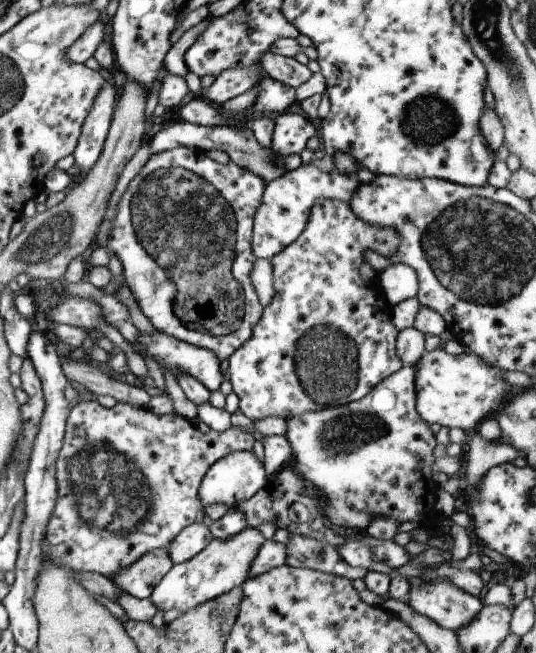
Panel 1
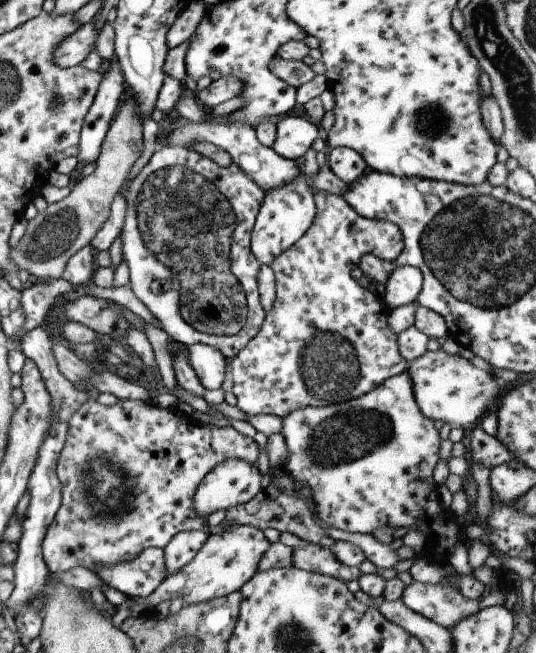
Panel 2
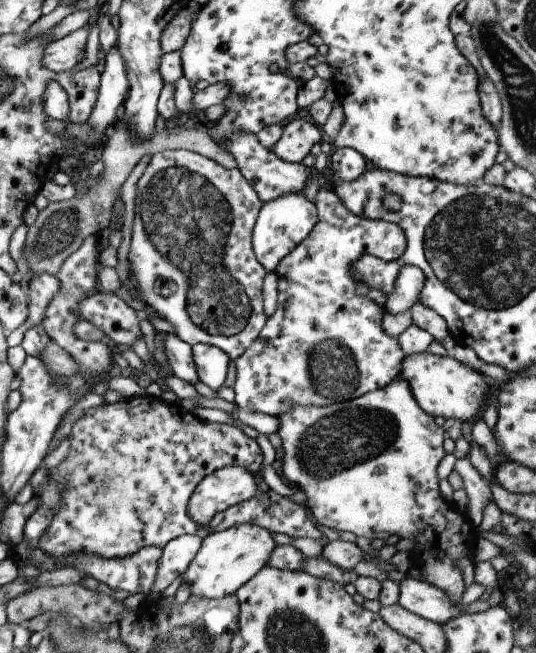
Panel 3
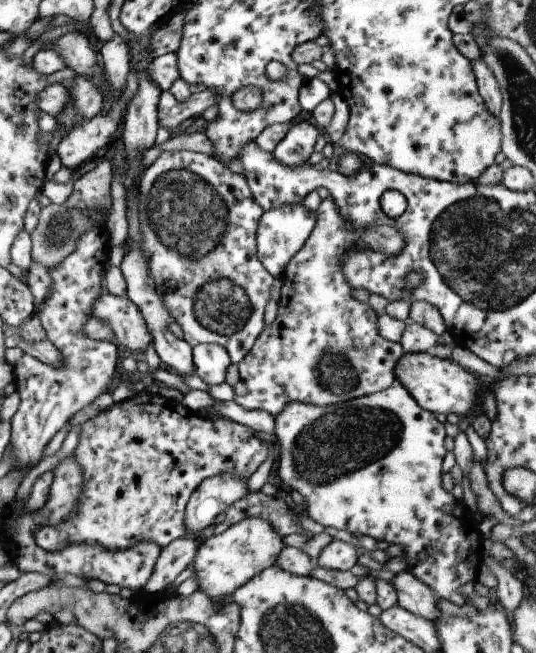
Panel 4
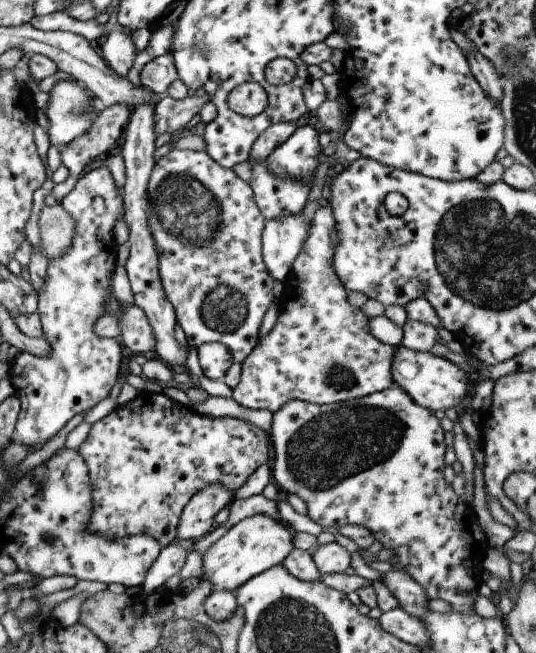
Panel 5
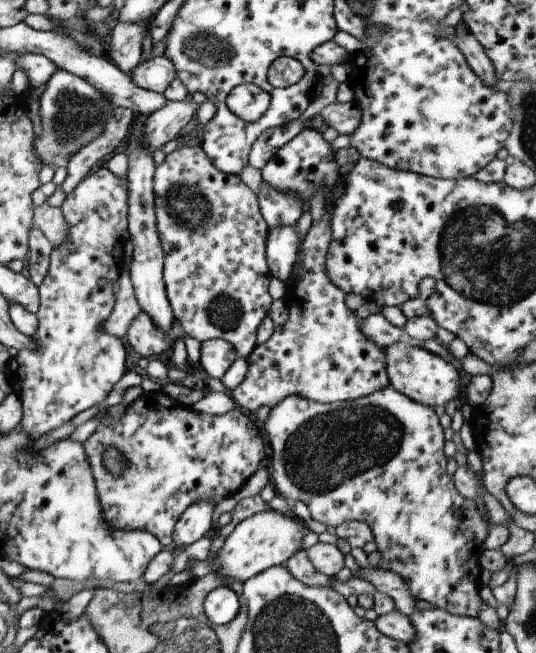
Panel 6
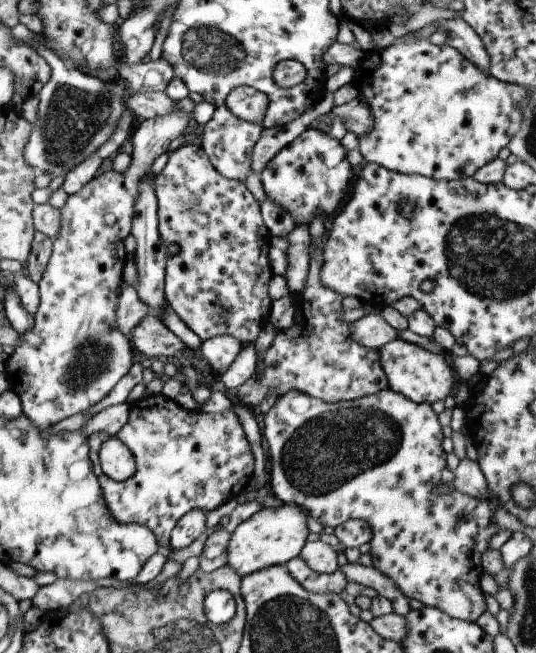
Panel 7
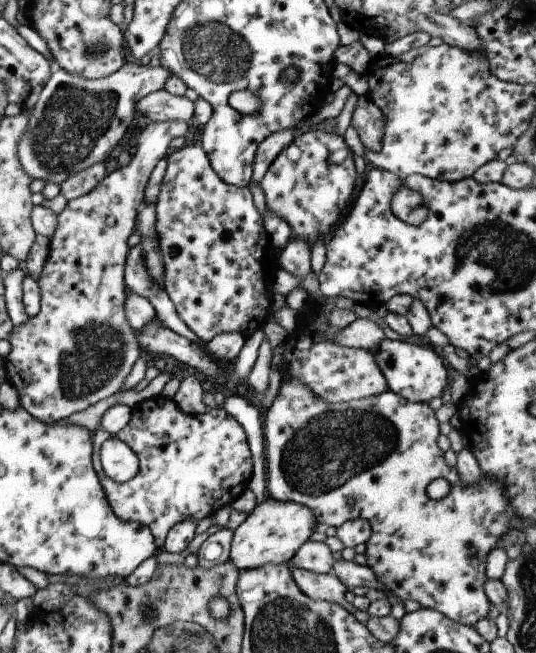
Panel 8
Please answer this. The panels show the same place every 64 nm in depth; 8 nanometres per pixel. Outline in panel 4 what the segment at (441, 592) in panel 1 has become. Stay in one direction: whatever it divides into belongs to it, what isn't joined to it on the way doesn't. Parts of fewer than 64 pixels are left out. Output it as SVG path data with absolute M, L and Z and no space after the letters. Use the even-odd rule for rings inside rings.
M409 571L397 572L389 580L389 584L395 588L398 605L415 616L433 621L439 616L436 596L433 590L417 580Z

